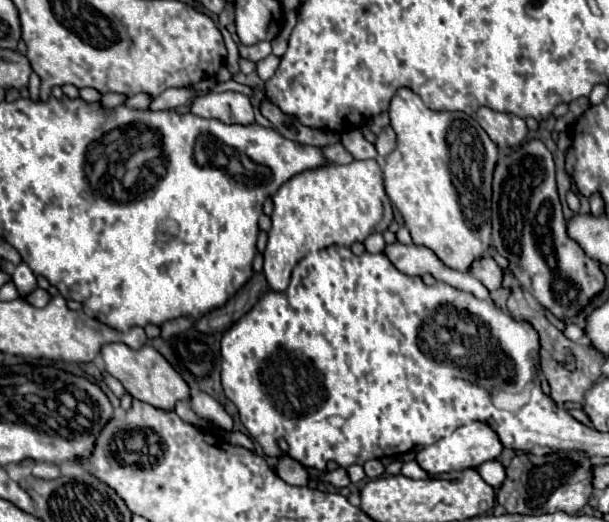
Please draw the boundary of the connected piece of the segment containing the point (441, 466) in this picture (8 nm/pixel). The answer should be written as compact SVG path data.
M469 422L459 426L451 436L445 436L437 440L431 446L425 446L417 452L417 464L427 472L427 474L445 474L445 472L455 472L455 470L465 470L473 466L481 466L487 460L495 460L501 454L503 446L499 442L499 436L483 422Z

